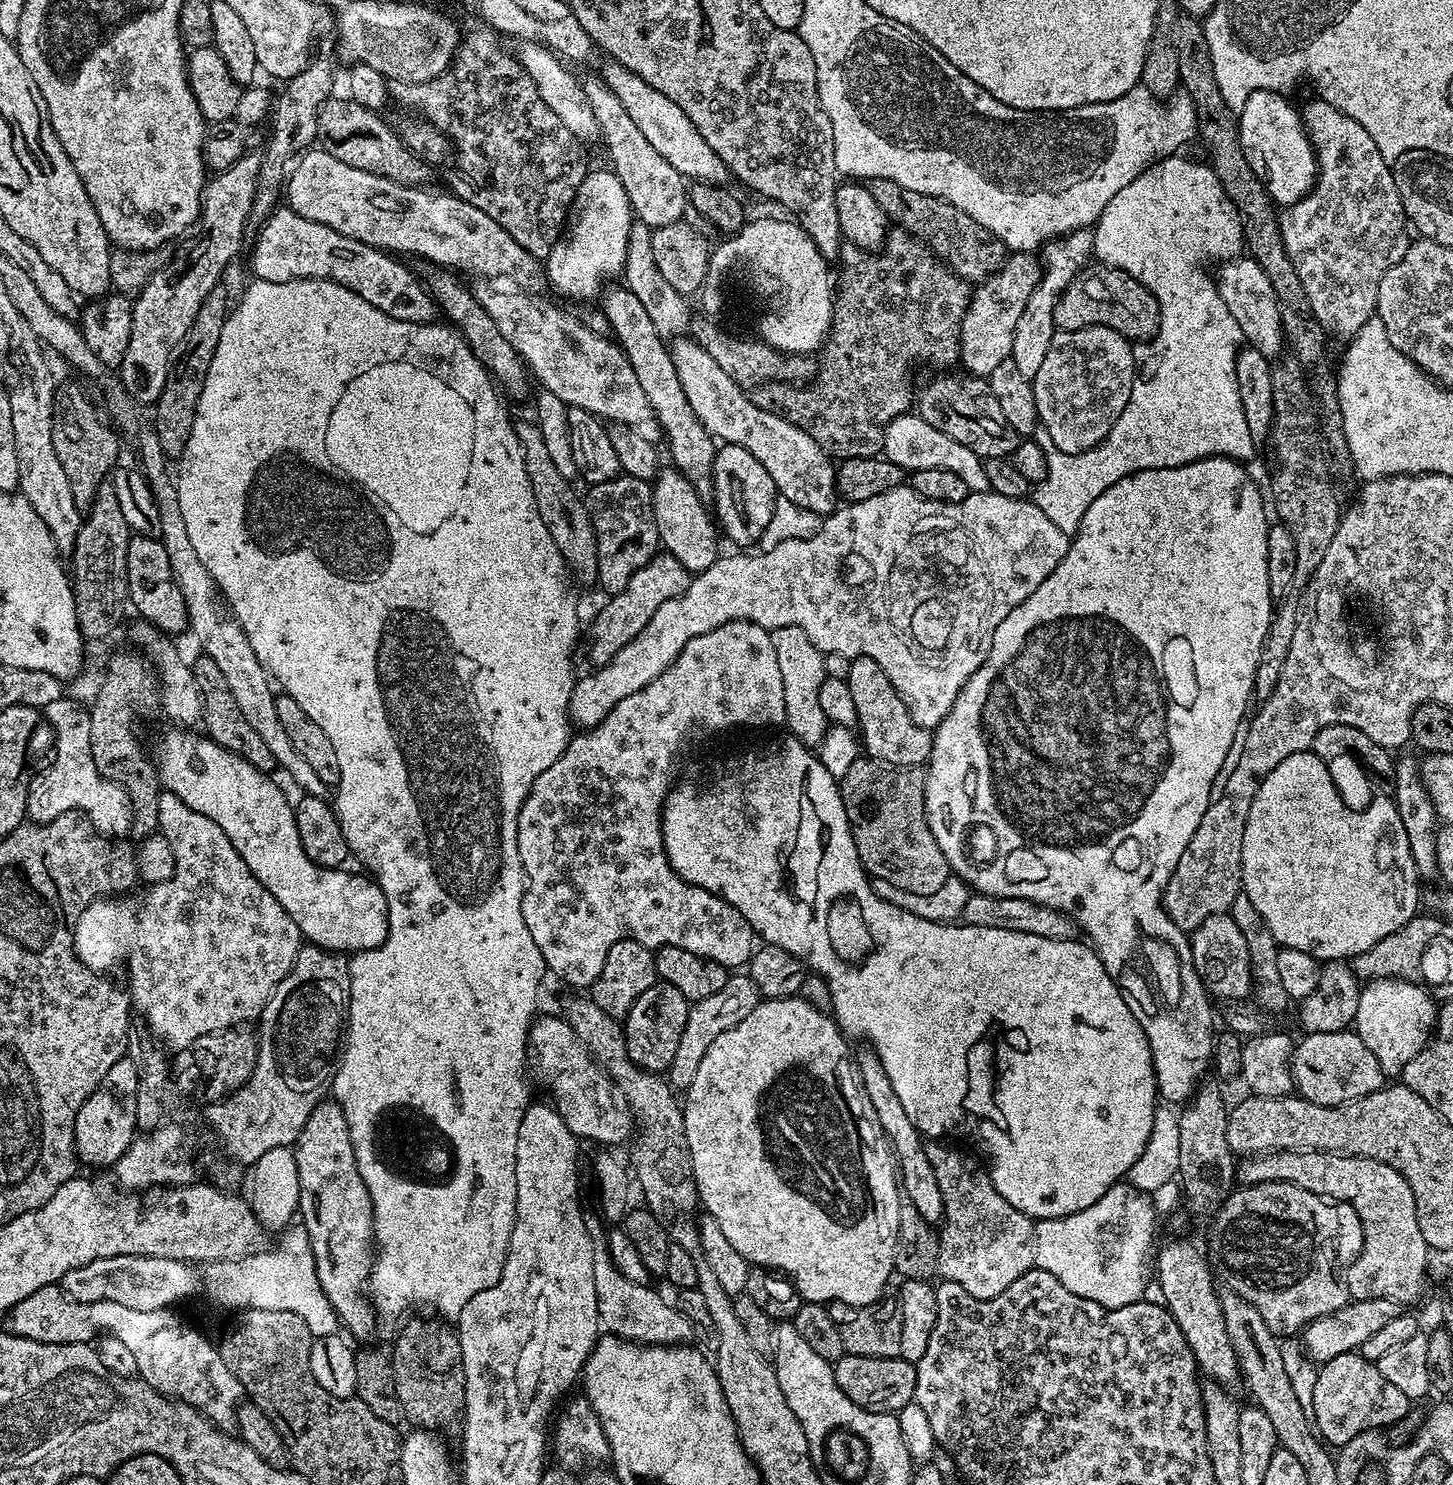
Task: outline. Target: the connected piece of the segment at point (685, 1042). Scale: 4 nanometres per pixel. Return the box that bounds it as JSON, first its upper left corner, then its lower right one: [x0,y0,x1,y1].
[666,974,761,1089]

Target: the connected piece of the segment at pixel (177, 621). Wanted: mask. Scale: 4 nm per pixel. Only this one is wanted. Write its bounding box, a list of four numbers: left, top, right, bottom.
[126,536,189,634]

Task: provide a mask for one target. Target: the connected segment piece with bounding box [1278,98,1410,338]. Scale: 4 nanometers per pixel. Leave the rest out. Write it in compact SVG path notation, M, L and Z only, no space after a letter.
M1313 98L1305 108L1302 108L1302 123L1304 131L1308 134L1308 140L1312 143L1312 148L1316 152L1316 185L1301 200L1287 205L1279 213L1278 219L1282 242L1286 246L1286 254L1290 254L1290 262L1294 262L1294 270L1298 270L1298 278L1302 278L1302 286L1308 295L1313 316L1331 335L1333 332L1336 336L1350 338L1355 332L1362 330L1363 323L1367 322L1371 316L1376 315L1378 286L1382 282L1386 270L1390 270L1390 266L1397 264L1402 258L1402 254L1406 254L1410 243L1409 229L1406 227L1402 198L1398 194L1398 186L1394 186L1394 178L1392 177L1389 161L1384 159L1384 156L1378 150L1378 146L1374 146L1374 138L1370 138L1370 134L1366 134L1366 130L1362 130L1362 126L1358 126L1358 122L1354 122L1354 118L1342 114L1342 110L1338 110L1330 102Z

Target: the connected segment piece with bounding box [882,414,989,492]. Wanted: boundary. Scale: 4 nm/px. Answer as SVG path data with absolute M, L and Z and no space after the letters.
M919 414L899 416L884 427L882 456L883 459L903 468L908 474L918 470L931 470L935 466L937 470L951 470L952 473L958 474L958 478L966 482L969 492L989 491L982 457L974 454L974 450L969 450L967 446L962 446L962 442L954 442L950 434L942 434L942 430L934 430L934 426L930 426L930 422L926 422Z

